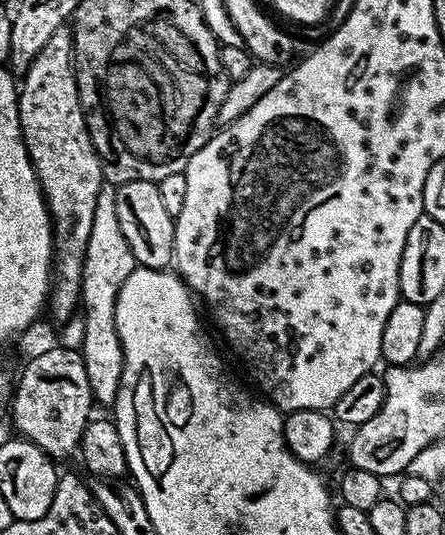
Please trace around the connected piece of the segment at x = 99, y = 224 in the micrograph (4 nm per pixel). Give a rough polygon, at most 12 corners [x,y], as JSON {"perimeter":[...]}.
{"perimeter":[[99,188],[81,284],[80,351],[93,399],[117,398],[116,302],[138,265]]}

